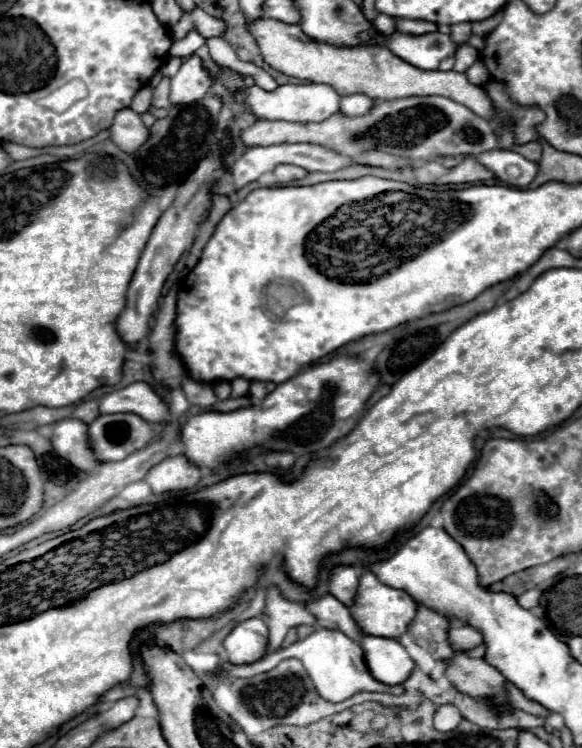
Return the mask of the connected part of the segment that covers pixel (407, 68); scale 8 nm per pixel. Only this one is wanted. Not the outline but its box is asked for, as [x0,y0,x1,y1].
[247,18,493,120]

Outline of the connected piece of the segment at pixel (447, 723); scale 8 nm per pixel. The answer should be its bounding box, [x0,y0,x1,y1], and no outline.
[433,704,463,732]

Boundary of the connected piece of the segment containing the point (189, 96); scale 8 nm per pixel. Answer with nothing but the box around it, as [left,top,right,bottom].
[171,56,213,106]

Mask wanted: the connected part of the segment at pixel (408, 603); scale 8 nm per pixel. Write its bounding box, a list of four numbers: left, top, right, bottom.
[349,572,415,640]

